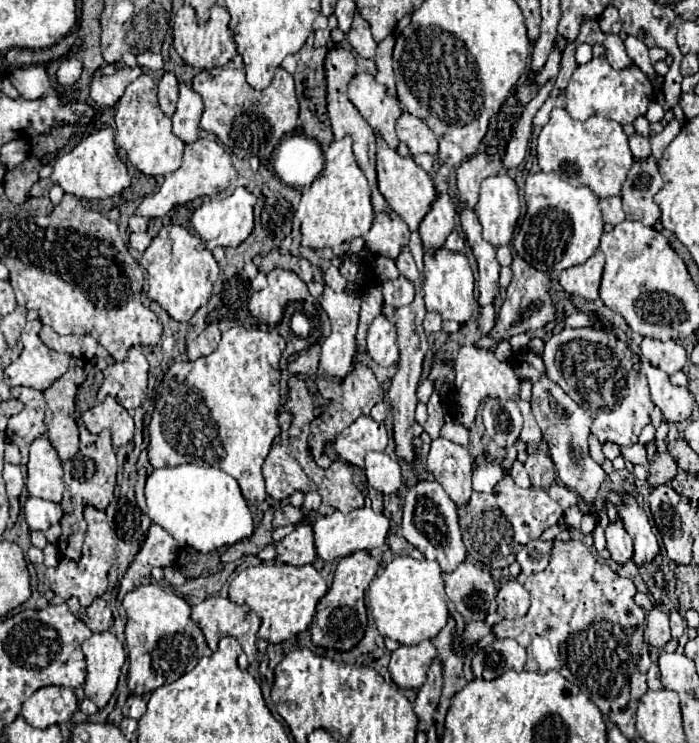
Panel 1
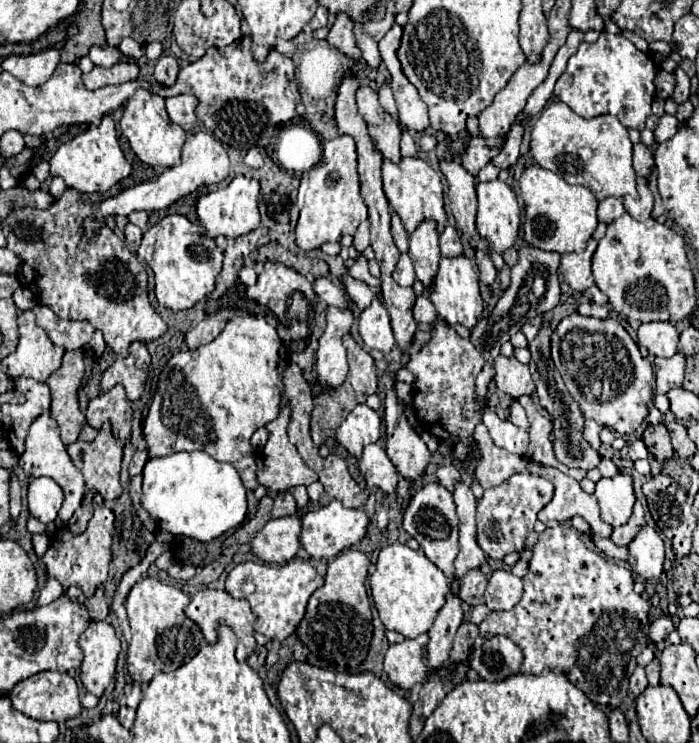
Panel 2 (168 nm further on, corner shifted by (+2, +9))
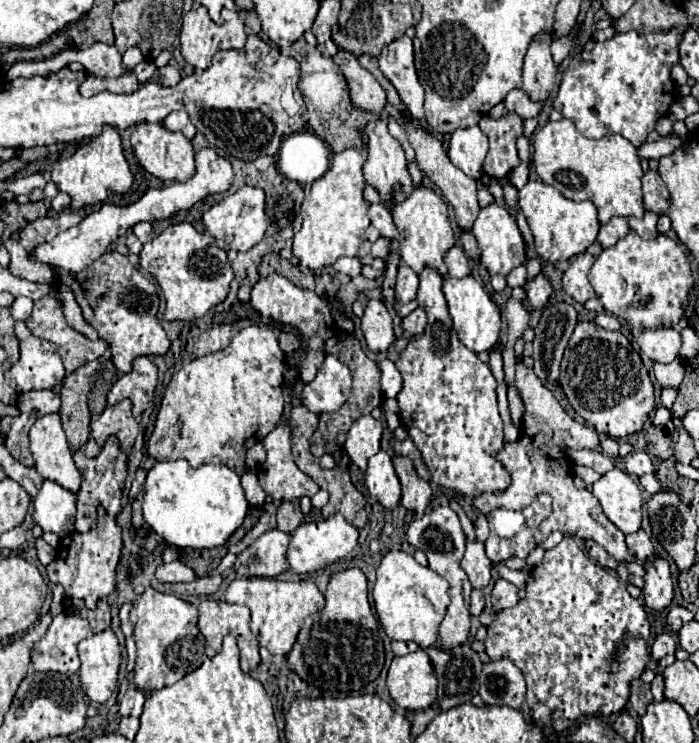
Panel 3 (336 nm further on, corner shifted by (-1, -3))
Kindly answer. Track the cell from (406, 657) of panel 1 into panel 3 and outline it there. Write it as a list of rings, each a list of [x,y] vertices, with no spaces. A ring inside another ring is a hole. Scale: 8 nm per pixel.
[[[417,648],[407,656],[393,658],[387,674],[387,688],[397,706],[415,712],[427,708],[427,704],[435,700],[437,688],[437,678],[427,652]]]

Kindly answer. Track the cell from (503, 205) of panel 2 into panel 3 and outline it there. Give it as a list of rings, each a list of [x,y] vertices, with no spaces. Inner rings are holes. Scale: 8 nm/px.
[[[493,202],[493,204],[485,206],[485,208],[481,208],[479,218],[473,224],[473,234],[475,234],[479,250],[481,250],[481,264],[489,270],[491,276],[495,276],[495,274],[507,276],[511,272],[511,268],[525,262],[523,236],[521,236],[519,228],[517,228],[515,218],[511,216],[511,212],[505,206],[499,206],[499,204]]]

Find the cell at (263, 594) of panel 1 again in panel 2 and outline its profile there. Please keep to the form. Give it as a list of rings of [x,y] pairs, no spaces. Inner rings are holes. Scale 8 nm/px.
[[[294,558],[286,564],[264,564],[264,562],[242,562],[226,578],[226,590],[234,598],[246,598],[256,616],[256,632],[266,638],[284,640],[296,632],[300,624],[308,598],[316,588],[324,584],[324,578],[310,566],[310,562]]]

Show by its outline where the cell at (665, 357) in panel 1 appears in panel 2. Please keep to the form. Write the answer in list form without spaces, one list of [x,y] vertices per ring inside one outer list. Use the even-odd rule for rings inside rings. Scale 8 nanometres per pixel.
[[[648,322],[638,328],[638,344],[648,348],[652,356],[674,356],[678,336],[680,334],[672,322]]]

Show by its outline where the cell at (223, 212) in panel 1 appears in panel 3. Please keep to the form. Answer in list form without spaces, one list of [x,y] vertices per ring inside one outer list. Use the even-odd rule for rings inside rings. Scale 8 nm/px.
[[[241,186],[235,194],[227,196],[225,200],[213,204],[205,214],[203,214],[203,224],[207,232],[215,238],[215,246],[223,250],[241,250],[247,252],[255,244],[263,240],[265,228],[269,225],[269,219],[265,214],[265,202],[267,194],[261,188],[251,188],[251,186]]]

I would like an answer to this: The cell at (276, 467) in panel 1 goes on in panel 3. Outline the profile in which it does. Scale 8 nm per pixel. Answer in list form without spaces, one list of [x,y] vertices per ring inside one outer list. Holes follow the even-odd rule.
[[[287,424],[277,426],[263,440],[267,448],[267,460],[259,470],[259,484],[267,496],[275,500],[293,500],[301,496],[313,496],[319,486],[303,474],[293,458],[291,428]]]

